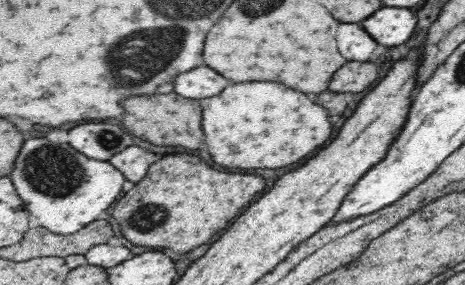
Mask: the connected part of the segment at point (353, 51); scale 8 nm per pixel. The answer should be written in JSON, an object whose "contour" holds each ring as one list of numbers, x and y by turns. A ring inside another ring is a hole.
{"contour":[[340,24,336,40,340,54,346,60,356,60,356,62,370,60,370,54,378,48,378,43,360,28,360,24]]}

